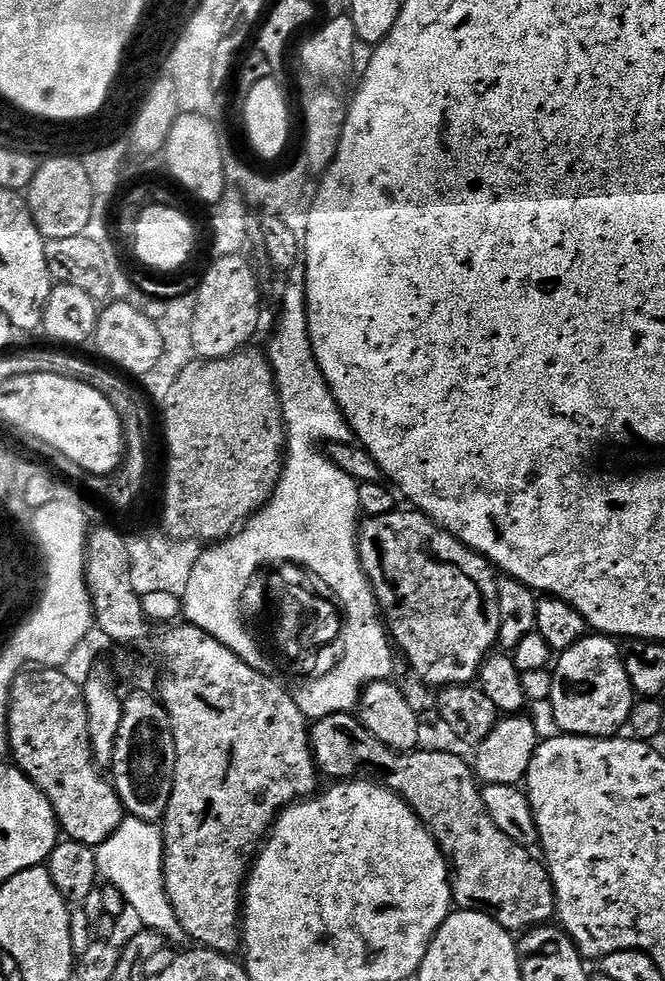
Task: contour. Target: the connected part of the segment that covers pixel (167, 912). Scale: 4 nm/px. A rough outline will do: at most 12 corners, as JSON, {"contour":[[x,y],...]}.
{"contour":[[125,817],[97,847],[143,927],[187,939],[165,894],[164,838]]}

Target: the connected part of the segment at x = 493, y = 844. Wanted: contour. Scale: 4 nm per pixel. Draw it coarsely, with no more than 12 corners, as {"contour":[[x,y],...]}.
{"contour":[[469,761],[456,802],[412,812],[448,863],[453,905],[513,934],[556,916],[548,869],[495,824]]}

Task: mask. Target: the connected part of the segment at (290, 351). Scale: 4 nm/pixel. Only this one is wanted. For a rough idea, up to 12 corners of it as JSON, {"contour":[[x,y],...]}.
{"contour":[[304,285],[266,347],[296,444],[353,443],[308,333]]}

